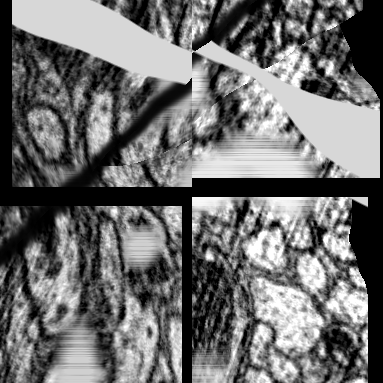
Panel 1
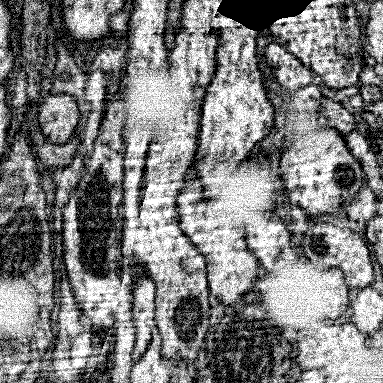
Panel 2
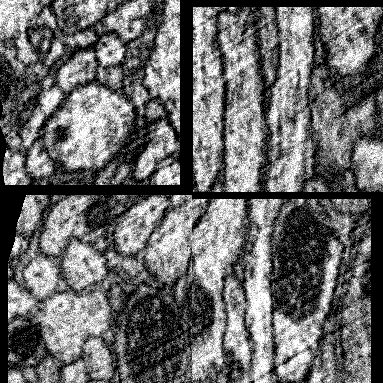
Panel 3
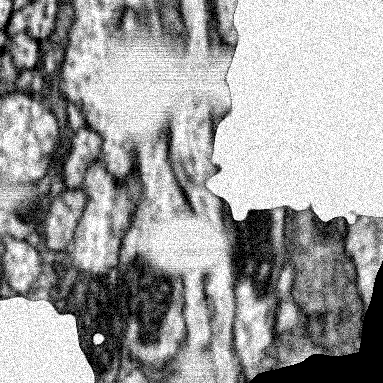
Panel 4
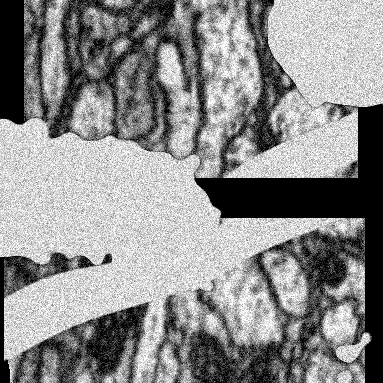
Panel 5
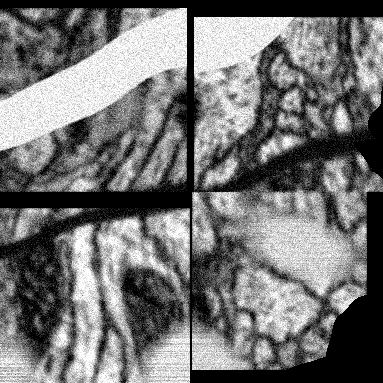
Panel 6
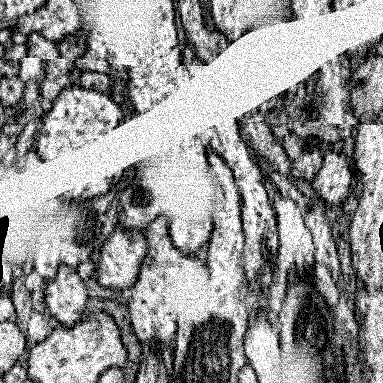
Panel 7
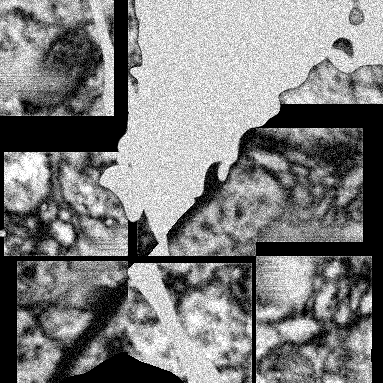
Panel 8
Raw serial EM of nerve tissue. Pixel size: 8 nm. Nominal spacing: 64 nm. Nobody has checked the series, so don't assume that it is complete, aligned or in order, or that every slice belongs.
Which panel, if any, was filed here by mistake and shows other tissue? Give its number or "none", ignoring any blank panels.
8

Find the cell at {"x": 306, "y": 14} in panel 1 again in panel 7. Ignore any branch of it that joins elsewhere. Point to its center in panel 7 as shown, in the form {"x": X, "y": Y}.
{"x": 40, "y": 51}

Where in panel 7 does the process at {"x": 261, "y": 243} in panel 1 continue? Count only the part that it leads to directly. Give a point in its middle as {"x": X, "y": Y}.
{"x": 66, "y": 295}

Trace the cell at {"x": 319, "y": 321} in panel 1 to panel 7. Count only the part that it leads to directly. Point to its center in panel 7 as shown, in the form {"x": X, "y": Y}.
{"x": 67, "y": 360}

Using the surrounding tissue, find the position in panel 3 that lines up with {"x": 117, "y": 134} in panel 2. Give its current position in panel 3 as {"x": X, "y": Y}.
{"x": 309, "y": 171}

